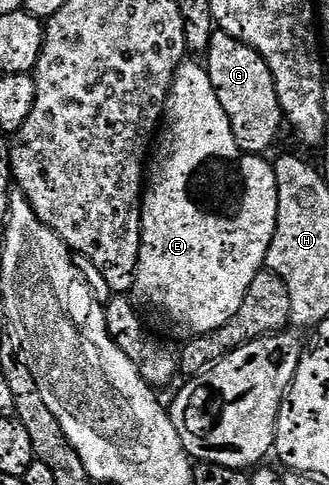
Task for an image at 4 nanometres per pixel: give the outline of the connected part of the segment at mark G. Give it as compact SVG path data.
M218 29L210 48L204 52L204 66L210 74L212 89L216 89L216 97L220 97L220 105L224 105L224 113L228 113L228 121L240 149L248 155L266 153L277 141L278 130L284 127L284 116L272 69L268 69L264 57L244 41Z

